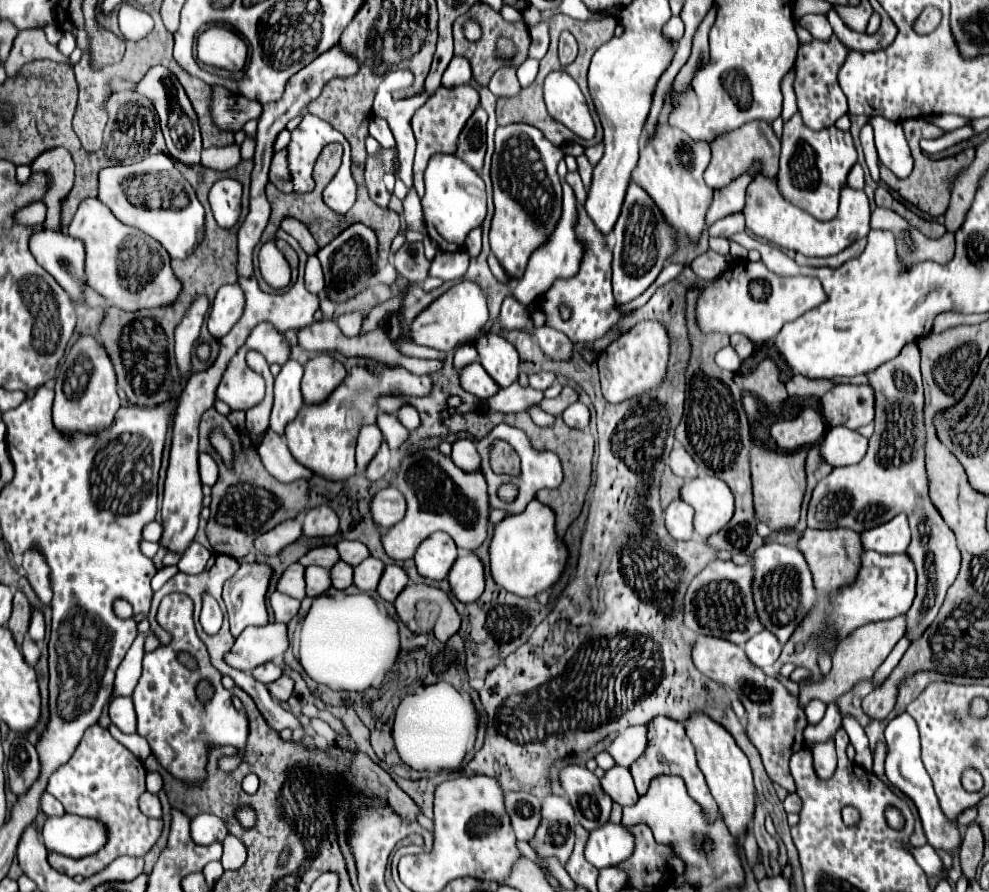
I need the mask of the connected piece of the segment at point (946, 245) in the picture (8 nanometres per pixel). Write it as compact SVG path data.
M877 207L873 211L873 229L887 229L895 235L897 255L903 269L917 265L917 261L947 263L955 251L953 233L945 233L941 239L929 239L891 209Z

